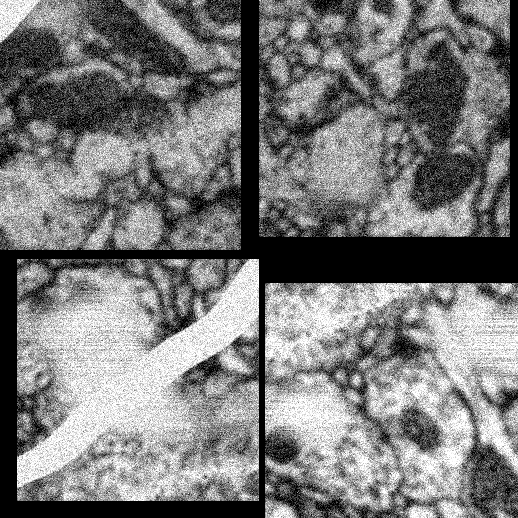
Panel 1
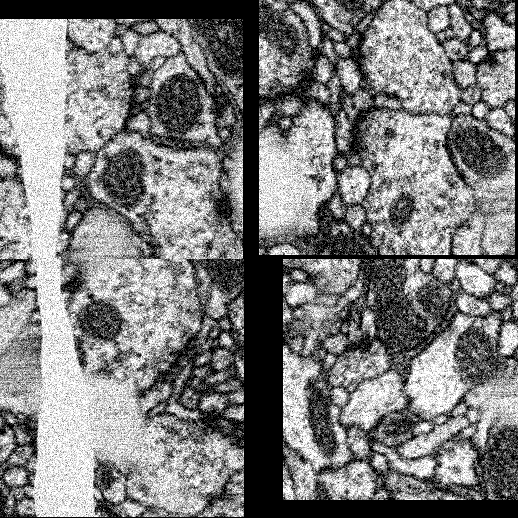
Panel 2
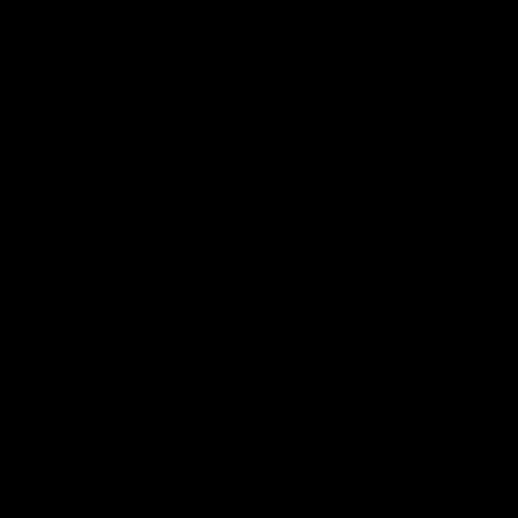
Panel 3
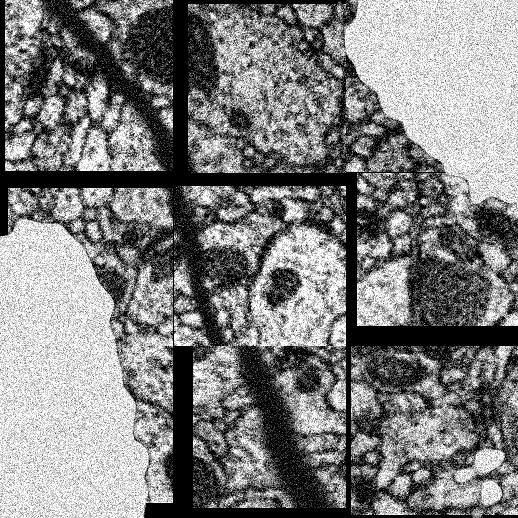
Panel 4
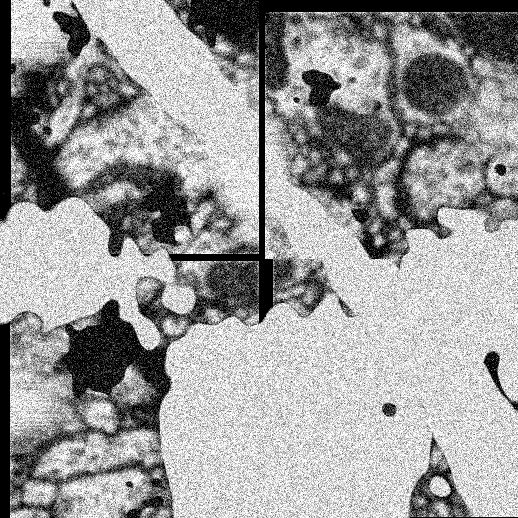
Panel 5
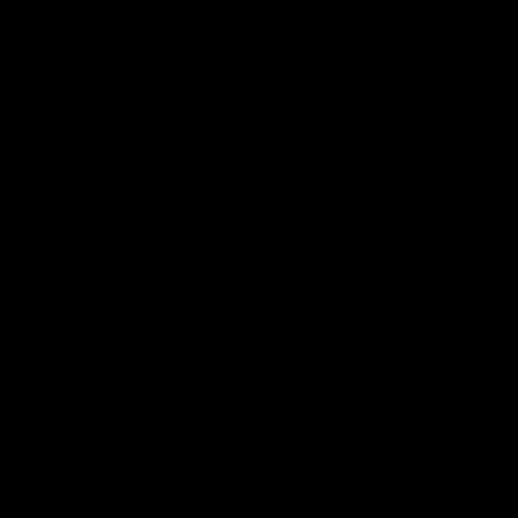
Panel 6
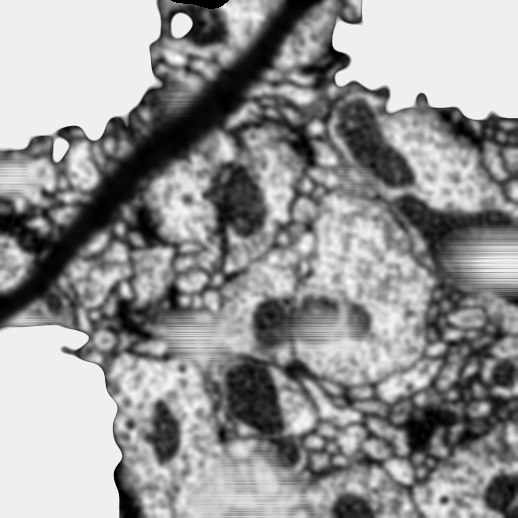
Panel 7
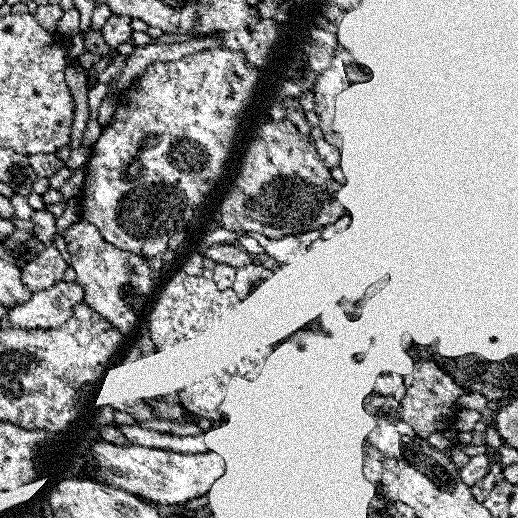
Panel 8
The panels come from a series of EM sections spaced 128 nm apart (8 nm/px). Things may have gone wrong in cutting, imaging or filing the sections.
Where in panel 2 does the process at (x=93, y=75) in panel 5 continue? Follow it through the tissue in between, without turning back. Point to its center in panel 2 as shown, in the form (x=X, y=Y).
(x=222, y=360)

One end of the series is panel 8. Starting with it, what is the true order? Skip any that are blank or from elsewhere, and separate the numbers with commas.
8, 2, 5, 7, 4, 1

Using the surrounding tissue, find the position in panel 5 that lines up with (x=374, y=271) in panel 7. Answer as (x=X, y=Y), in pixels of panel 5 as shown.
(x=176, y=148)

